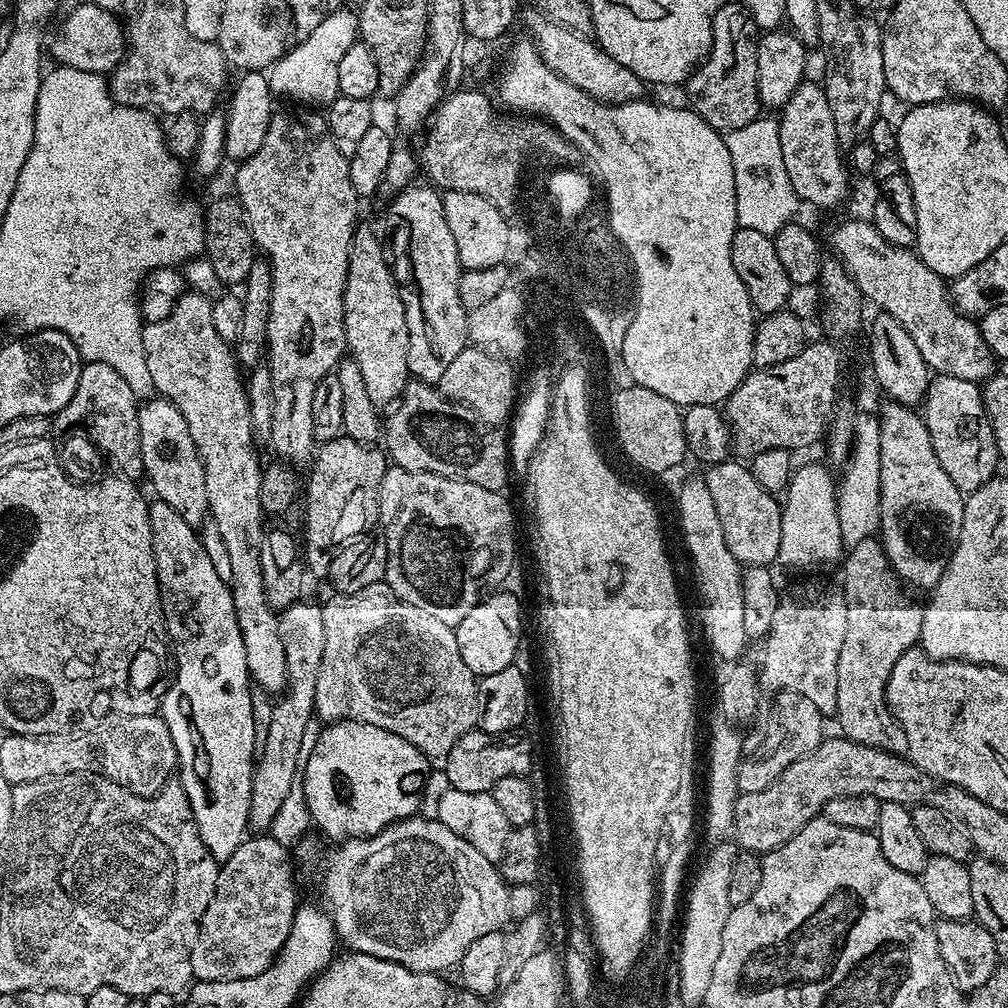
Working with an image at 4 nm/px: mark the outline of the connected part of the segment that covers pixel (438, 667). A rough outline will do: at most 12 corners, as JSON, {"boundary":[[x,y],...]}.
{"boundary":[[387,582],[323,601],[315,715],[443,758],[476,728],[453,625]]}

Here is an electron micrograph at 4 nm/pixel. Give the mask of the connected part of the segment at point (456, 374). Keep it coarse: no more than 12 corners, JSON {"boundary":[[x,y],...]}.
{"boundary":[[469,346],[438,381],[448,399],[486,423],[509,423],[512,367]]}

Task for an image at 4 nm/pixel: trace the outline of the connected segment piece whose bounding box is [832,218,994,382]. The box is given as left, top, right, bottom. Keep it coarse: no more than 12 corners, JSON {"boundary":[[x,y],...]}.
{"boundary":[[848,220],[832,246],[865,301],[933,373],[977,382],[994,357],[944,277]]}

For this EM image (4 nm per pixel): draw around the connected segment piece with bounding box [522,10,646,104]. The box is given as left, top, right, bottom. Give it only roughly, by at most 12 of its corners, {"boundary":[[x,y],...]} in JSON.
{"boundary":[[539,10],[522,20],[546,66],[605,104],[639,100],[639,74]]}

